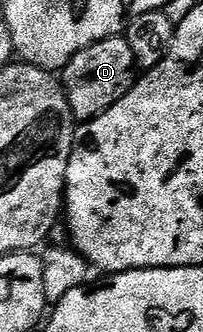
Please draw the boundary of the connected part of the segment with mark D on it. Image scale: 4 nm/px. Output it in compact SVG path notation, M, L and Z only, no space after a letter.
M122 35L109 37L80 51L60 73L60 84L74 113L74 120L78 123L88 122L108 111L108 107L115 105L133 87L135 80L132 47Z

